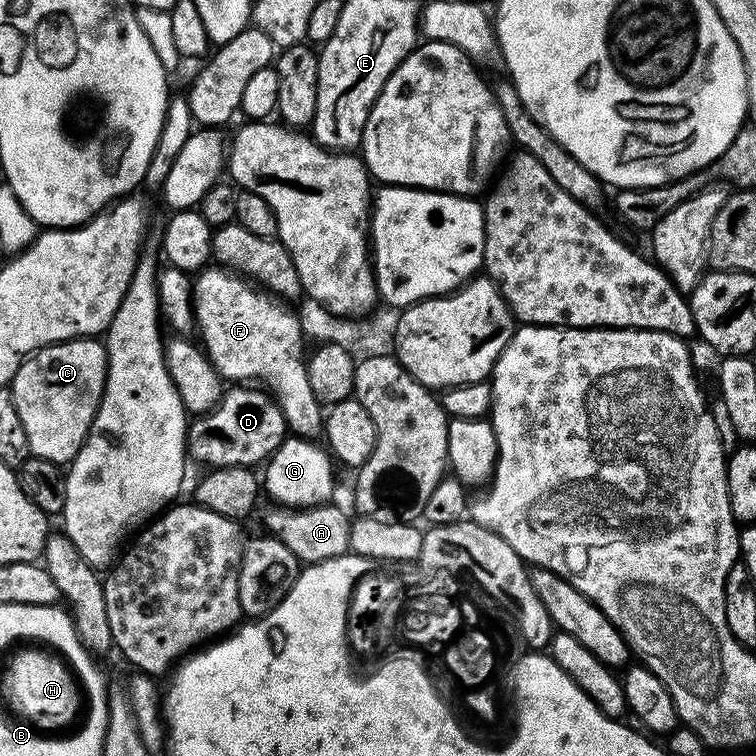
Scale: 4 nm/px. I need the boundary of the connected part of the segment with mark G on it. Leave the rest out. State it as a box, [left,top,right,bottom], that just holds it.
[262,435,336,508]

